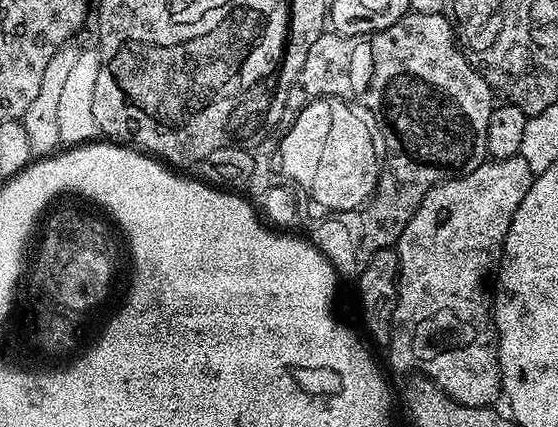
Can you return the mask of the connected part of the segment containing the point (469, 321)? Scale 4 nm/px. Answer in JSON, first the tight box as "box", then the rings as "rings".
{"box":[385,154,532,407],"rings":[[[517,154],[508,159],[497,159],[482,163],[477,169],[473,169],[473,173],[463,175],[459,179],[450,179],[444,183],[438,183],[421,201],[417,213],[413,213],[409,225],[405,225],[405,233],[401,233],[397,244],[399,252],[399,300],[397,301],[395,316],[391,322],[391,341],[385,347],[388,357],[391,358],[391,367],[395,371],[420,371],[423,377],[426,377],[439,390],[451,399],[457,400],[461,405],[489,407],[496,402],[494,399],[500,398],[501,395],[503,379],[499,376],[499,348],[495,334],[493,295],[489,290],[489,280],[499,262],[503,242],[509,233],[509,225],[513,221],[513,213],[517,213],[517,205],[521,205],[521,201],[525,201],[525,193],[529,193],[532,178],[529,165],[525,165],[525,161]]]}

